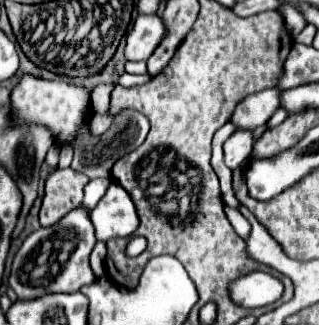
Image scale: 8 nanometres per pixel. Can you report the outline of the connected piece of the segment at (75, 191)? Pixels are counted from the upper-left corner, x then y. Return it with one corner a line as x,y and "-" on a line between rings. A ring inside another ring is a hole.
56,168
46,180
46,194
39,211
42,226
56,224
62,216
82,204
82,192
88,178
72,168

